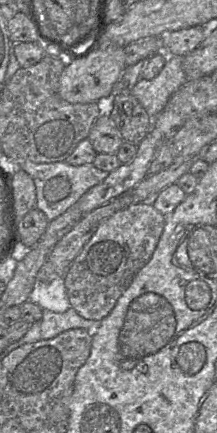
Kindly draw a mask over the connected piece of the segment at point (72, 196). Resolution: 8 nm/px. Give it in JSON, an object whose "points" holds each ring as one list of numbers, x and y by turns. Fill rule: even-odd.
{"points":[[22,161,17,164,17,168,24,170,32,177,36,187,36,208,46,215,49,222,65,213,86,191,101,183,108,175,92,163,73,166,66,161,54,163]]}

